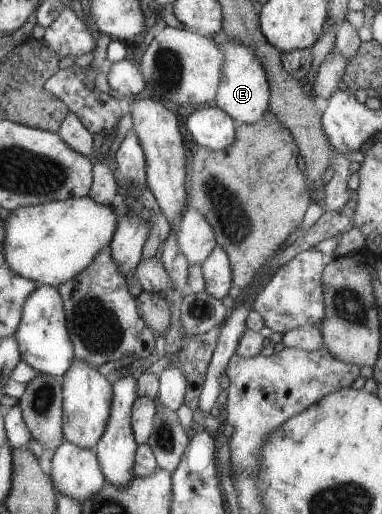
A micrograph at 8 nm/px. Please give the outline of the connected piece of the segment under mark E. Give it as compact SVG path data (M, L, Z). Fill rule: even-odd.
M217 35L210 37L223 51L223 66L218 89L214 96L214 105L238 124L254 123L263 116L269 102L269 83L263 67L250 48L232 42L227 36L218 43Z

